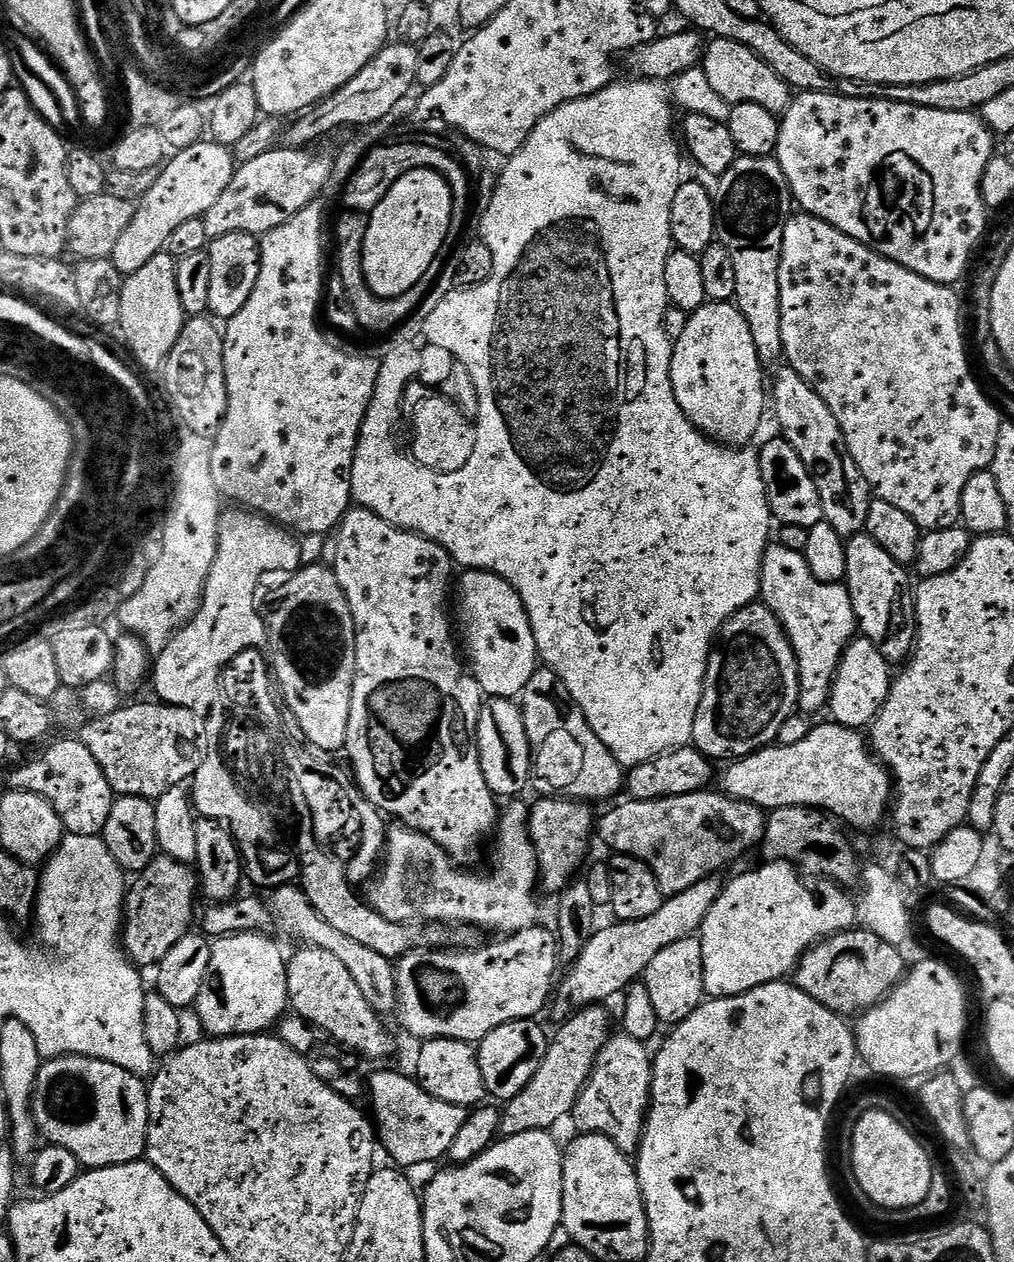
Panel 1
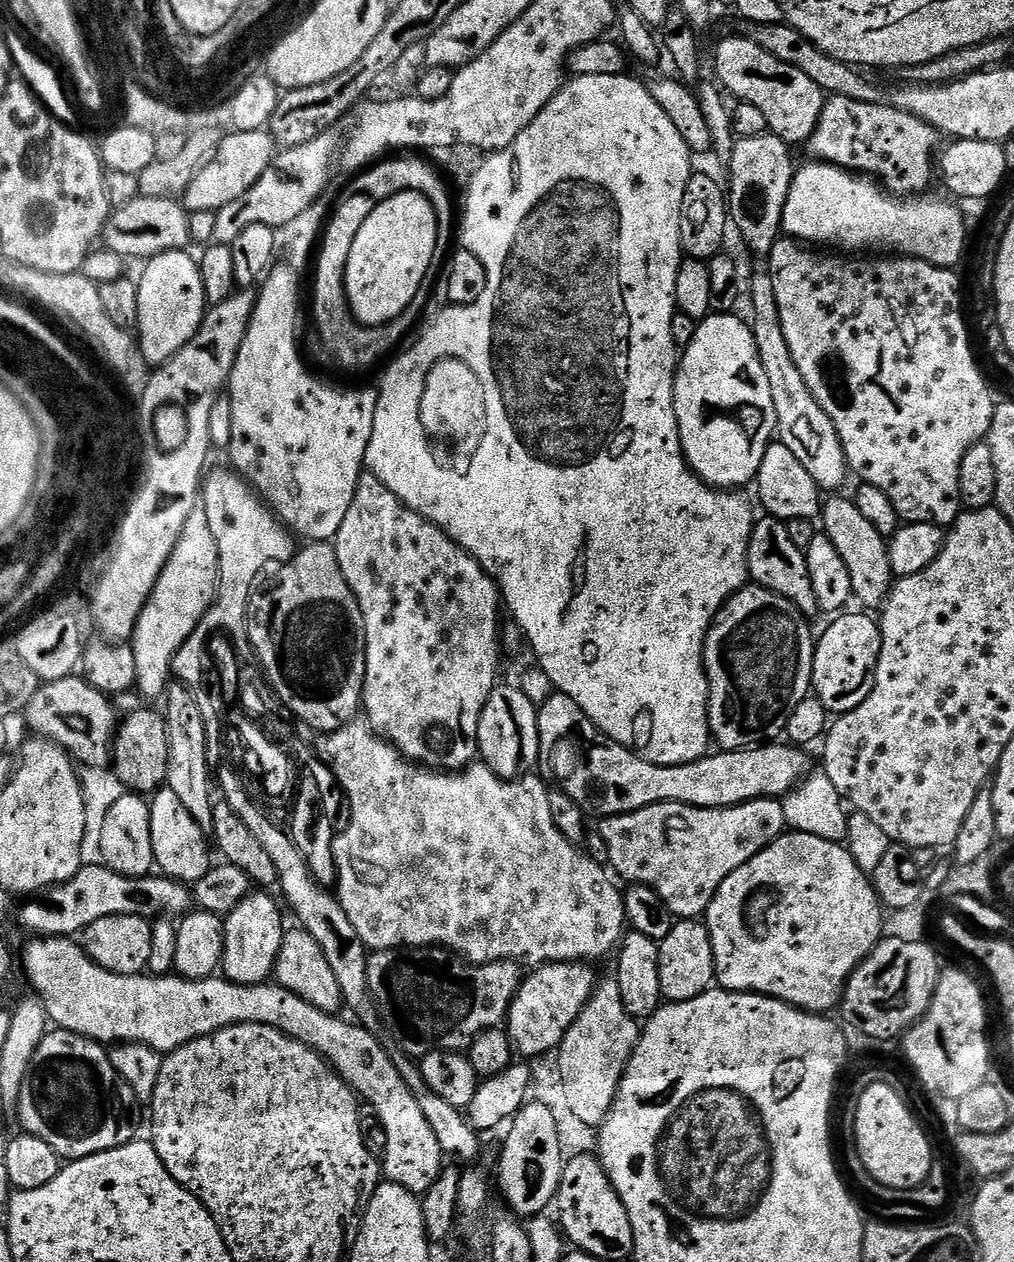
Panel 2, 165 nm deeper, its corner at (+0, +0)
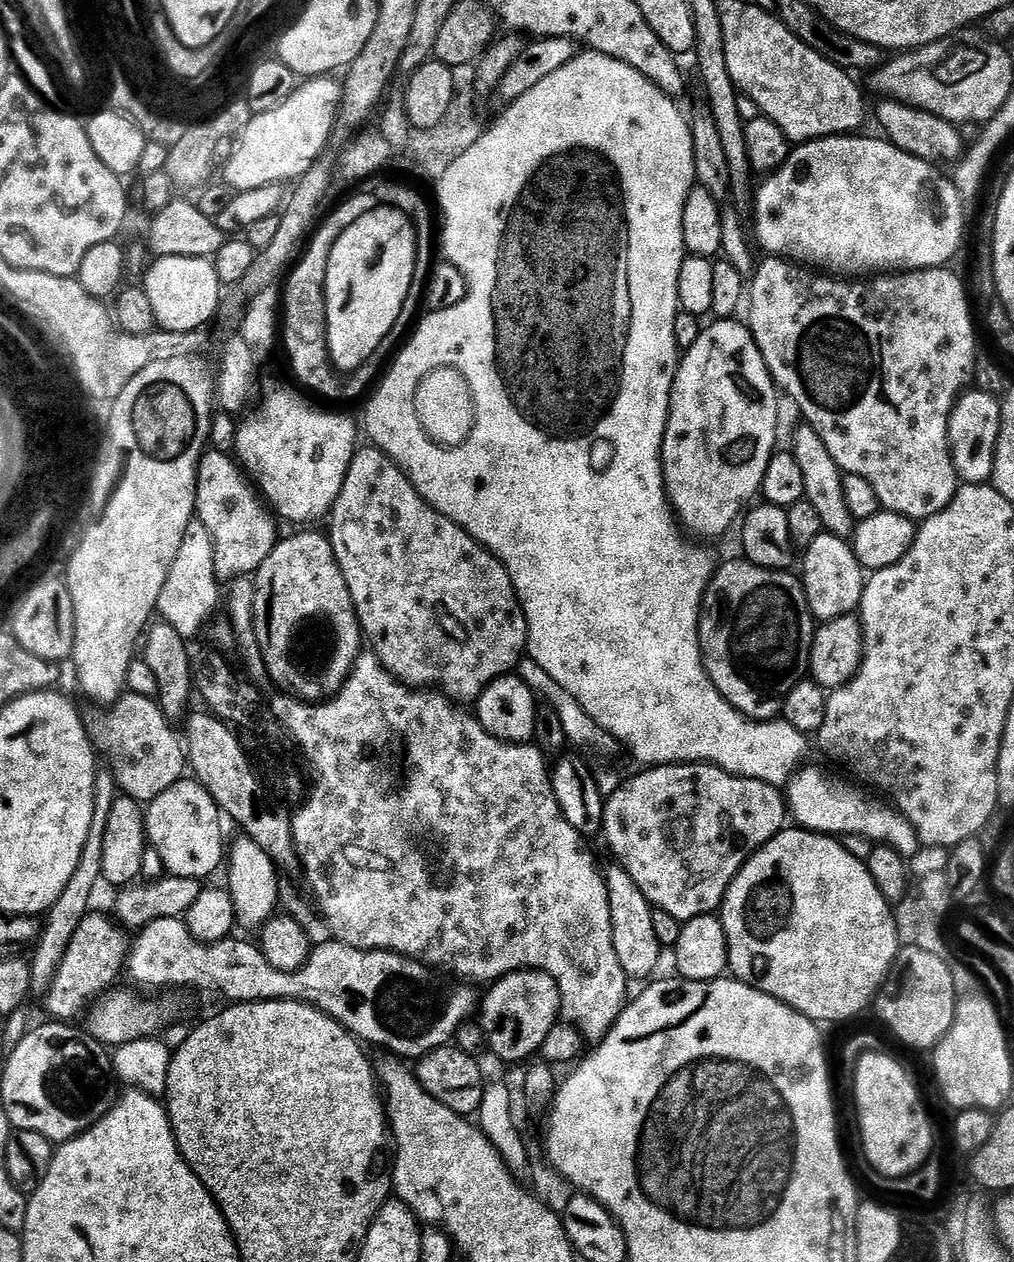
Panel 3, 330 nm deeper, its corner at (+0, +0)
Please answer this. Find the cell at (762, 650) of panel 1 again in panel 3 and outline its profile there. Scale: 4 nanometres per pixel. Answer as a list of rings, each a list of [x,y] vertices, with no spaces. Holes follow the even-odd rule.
[[[746,558],[739,559],[726,561],[721,568],[719,565],[715,569],[712,581],[708,583],[708,589],[704,595],[704,607],[700,609],[700,653],[704,656],[704,668],[708,672],[708,677],[712,679],[725,702],[737,708],[750,720],[767,722],[777,719],[783,713],[784,703],[790,690],[794,690],[794,686],[798,686],[798,682],[809,675],[812,663],[812,643],[816,637],[818,624],[808,605],[808,599],[799,575],[792,576],[791,571],[776,572],[773,568],[763,568],[757,564],[751,564]]]

